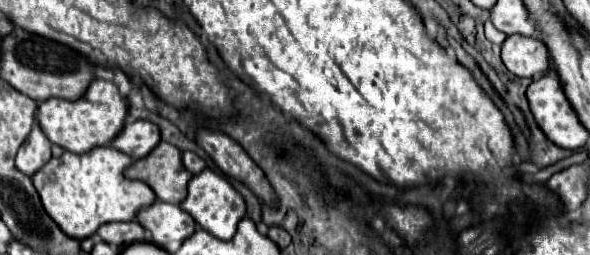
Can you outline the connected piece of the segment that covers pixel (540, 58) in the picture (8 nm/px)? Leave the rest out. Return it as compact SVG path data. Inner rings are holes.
M510 35L502 43L502 61L506 69L518 77L532 77L548 69L548 49L542 41Z

